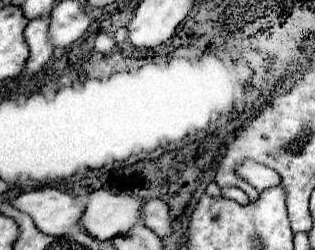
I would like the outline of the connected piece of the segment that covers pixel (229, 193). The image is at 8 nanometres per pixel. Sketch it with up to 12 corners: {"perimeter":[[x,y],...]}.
{"perimeter":[[223,187],[223,197],[247,205],[249,197],[239,187]]}

